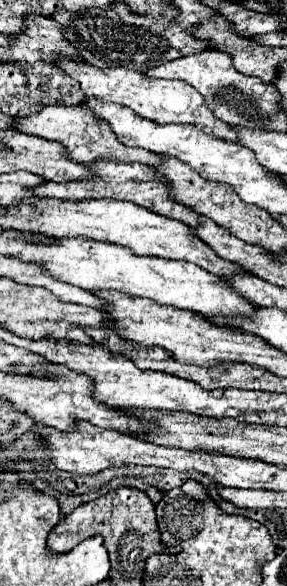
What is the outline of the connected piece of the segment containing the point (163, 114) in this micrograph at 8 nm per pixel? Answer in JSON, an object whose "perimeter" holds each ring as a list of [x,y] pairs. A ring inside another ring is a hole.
{"perimeter":[[[62,60],[58,64],[66,74],[74,76],[74,80],[80,82],[82,90],[86,92],[86,96],[96,96],[98,100],[110,100],[114,104],[122,104],[132,108],[138,116],[154,120],[158,124],[198,124],[198,128],[202,128],[208,134],[214,134],[218,138],[236,142],[238,134],[222,120],[218,120],[208,106],[204,104],[202,96],[186,82],[182,80],[158,80],[158,78],[150,78],[142,72],[136,70],[128,70],[128,68],[114,68],[114,70],[100,70],[94,68],[90,64],[84,62],[76,62],[76,60]]]}

